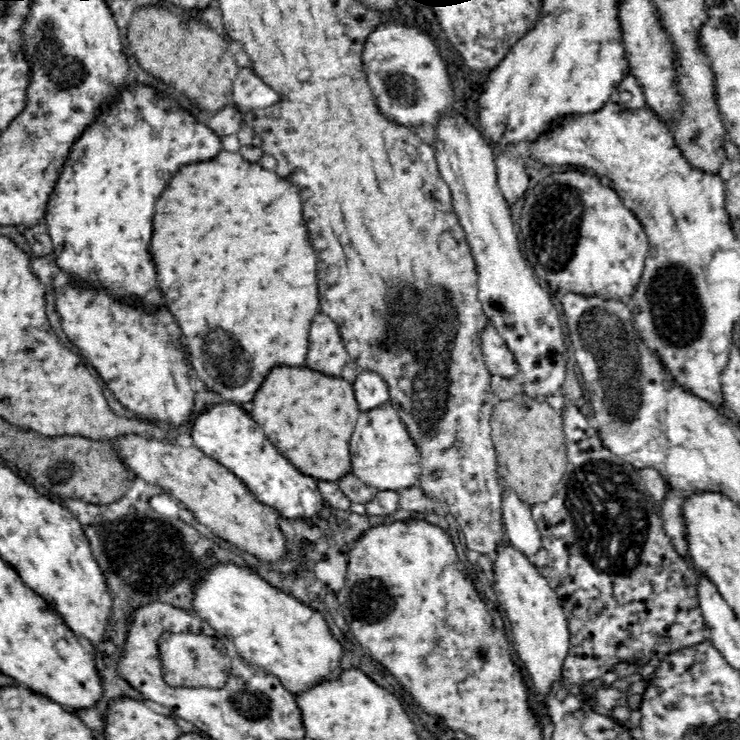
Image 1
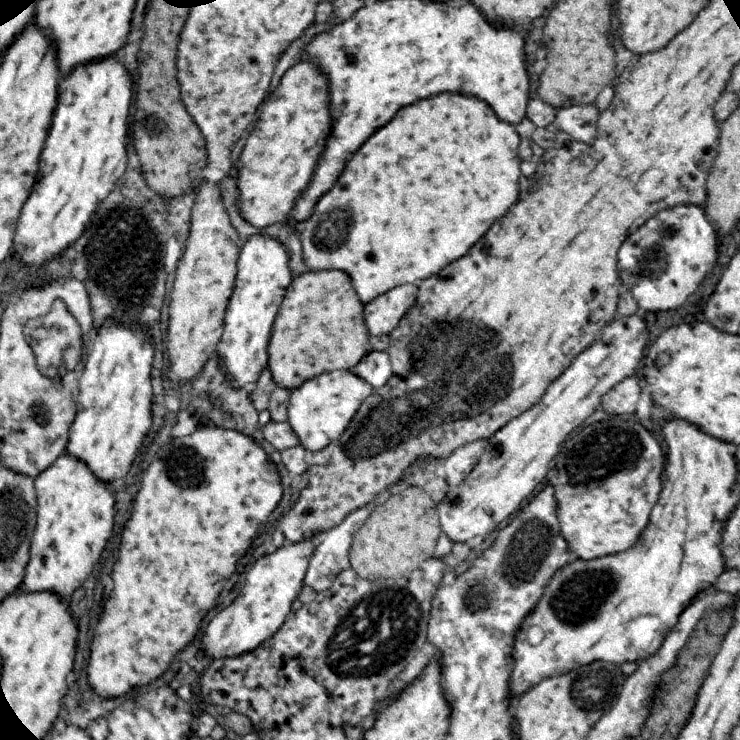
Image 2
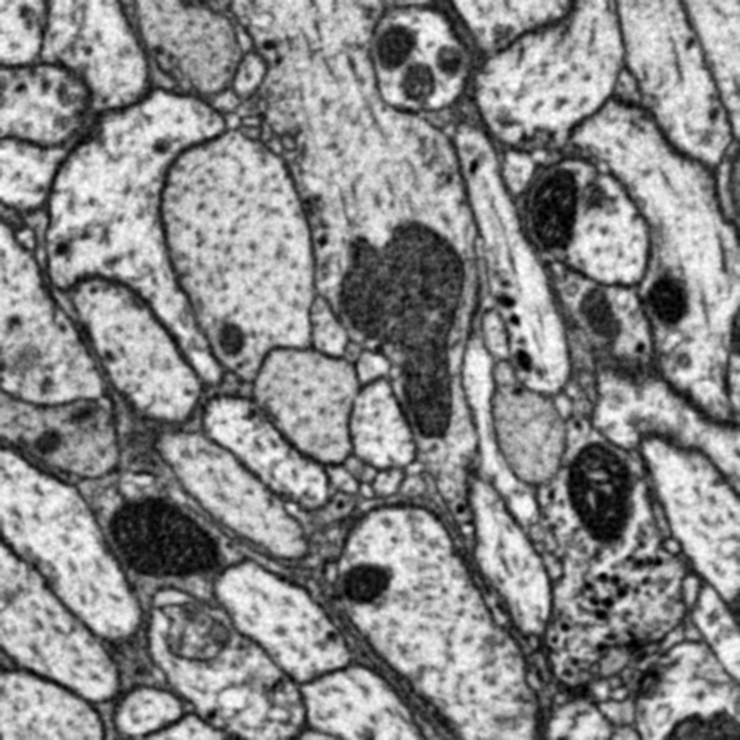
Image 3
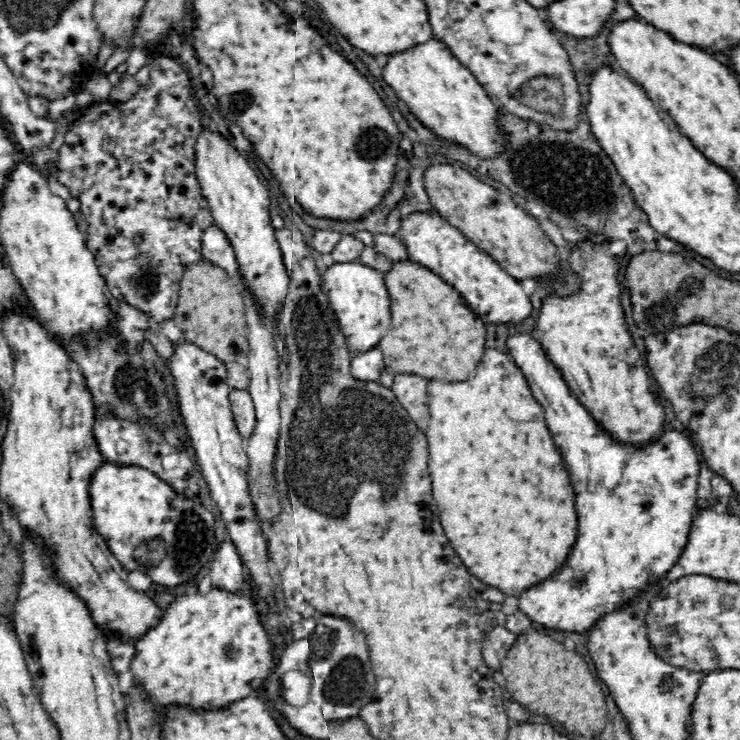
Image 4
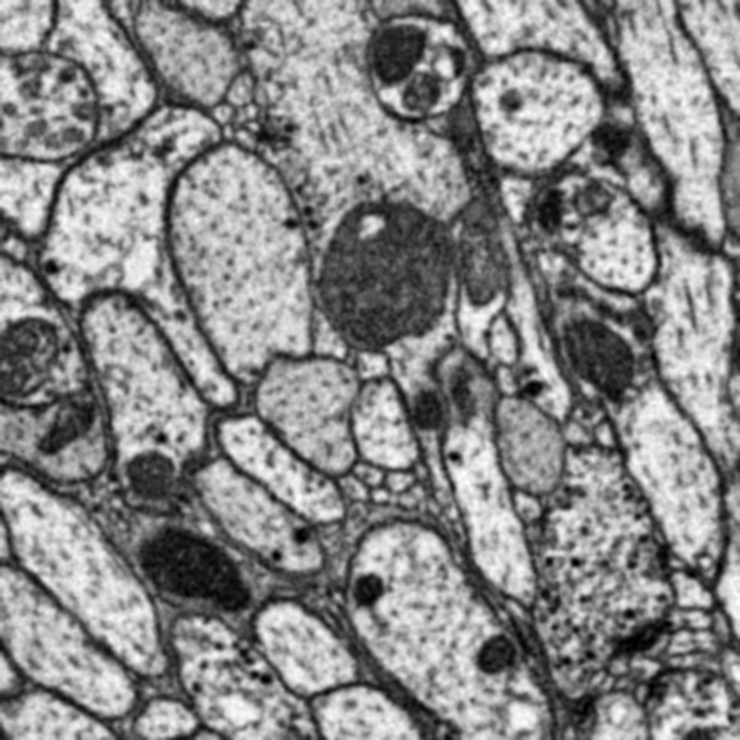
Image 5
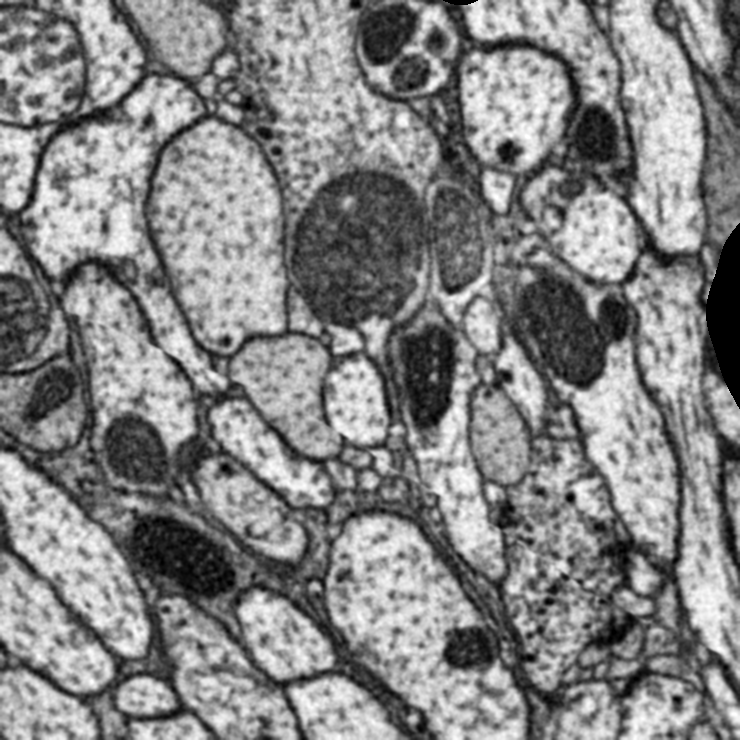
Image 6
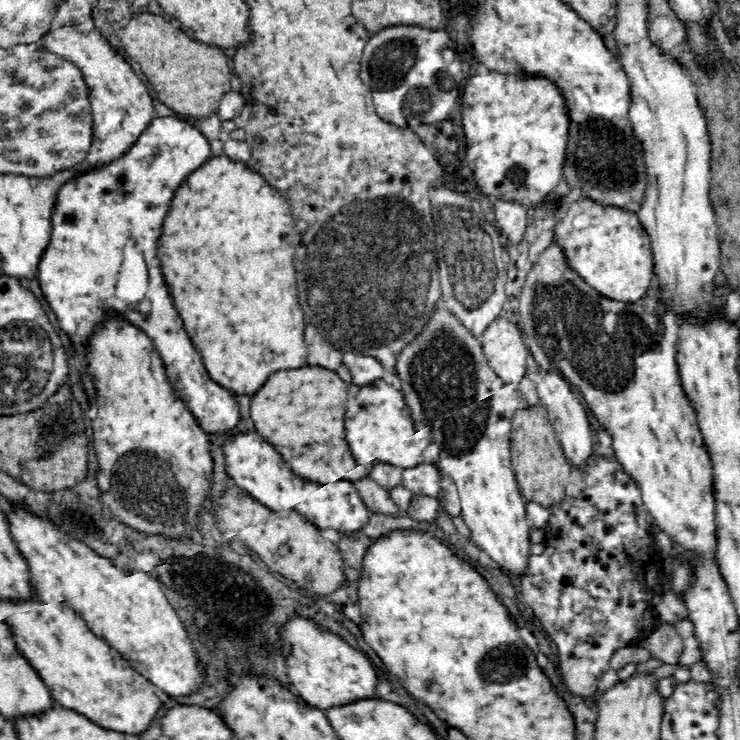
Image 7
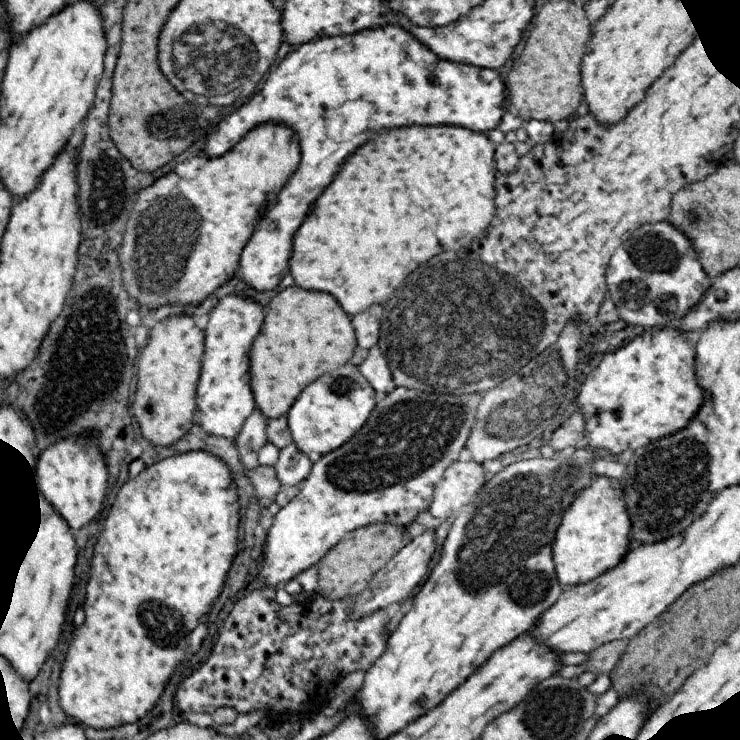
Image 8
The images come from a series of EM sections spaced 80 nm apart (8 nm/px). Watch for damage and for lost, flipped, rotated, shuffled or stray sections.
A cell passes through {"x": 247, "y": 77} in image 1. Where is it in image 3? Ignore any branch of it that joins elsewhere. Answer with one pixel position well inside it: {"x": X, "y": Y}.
{"x": 252, "y": 71}

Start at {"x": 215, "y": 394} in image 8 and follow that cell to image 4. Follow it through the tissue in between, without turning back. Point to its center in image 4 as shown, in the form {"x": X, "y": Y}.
{"x": 498, "y": 299}

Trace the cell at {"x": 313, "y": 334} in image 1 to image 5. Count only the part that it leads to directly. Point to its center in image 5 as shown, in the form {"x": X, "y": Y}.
{"x": 328, "y": 342}

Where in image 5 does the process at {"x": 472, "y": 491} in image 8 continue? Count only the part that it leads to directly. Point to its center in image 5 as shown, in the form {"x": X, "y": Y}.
{"x": 502, "y": 338}

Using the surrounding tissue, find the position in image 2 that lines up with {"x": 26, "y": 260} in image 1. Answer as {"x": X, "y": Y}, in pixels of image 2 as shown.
{"x": 330, "y": 2}

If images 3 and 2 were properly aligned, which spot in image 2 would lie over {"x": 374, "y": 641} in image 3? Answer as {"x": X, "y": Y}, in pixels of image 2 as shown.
{"x": 135, "y": 505}

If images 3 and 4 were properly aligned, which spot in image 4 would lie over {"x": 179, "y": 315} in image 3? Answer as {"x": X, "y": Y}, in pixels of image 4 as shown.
{"x": 561, "y": 415}

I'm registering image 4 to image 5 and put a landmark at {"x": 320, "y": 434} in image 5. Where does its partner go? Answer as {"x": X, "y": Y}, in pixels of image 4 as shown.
{"x": 419, "y": 297}

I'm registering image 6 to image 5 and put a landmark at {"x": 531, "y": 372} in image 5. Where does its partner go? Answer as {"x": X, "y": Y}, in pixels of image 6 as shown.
{"x": 504, "y": 355}

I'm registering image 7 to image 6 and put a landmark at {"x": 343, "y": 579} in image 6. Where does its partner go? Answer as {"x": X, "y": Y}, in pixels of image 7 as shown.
{"x": 375, "y": 595}

